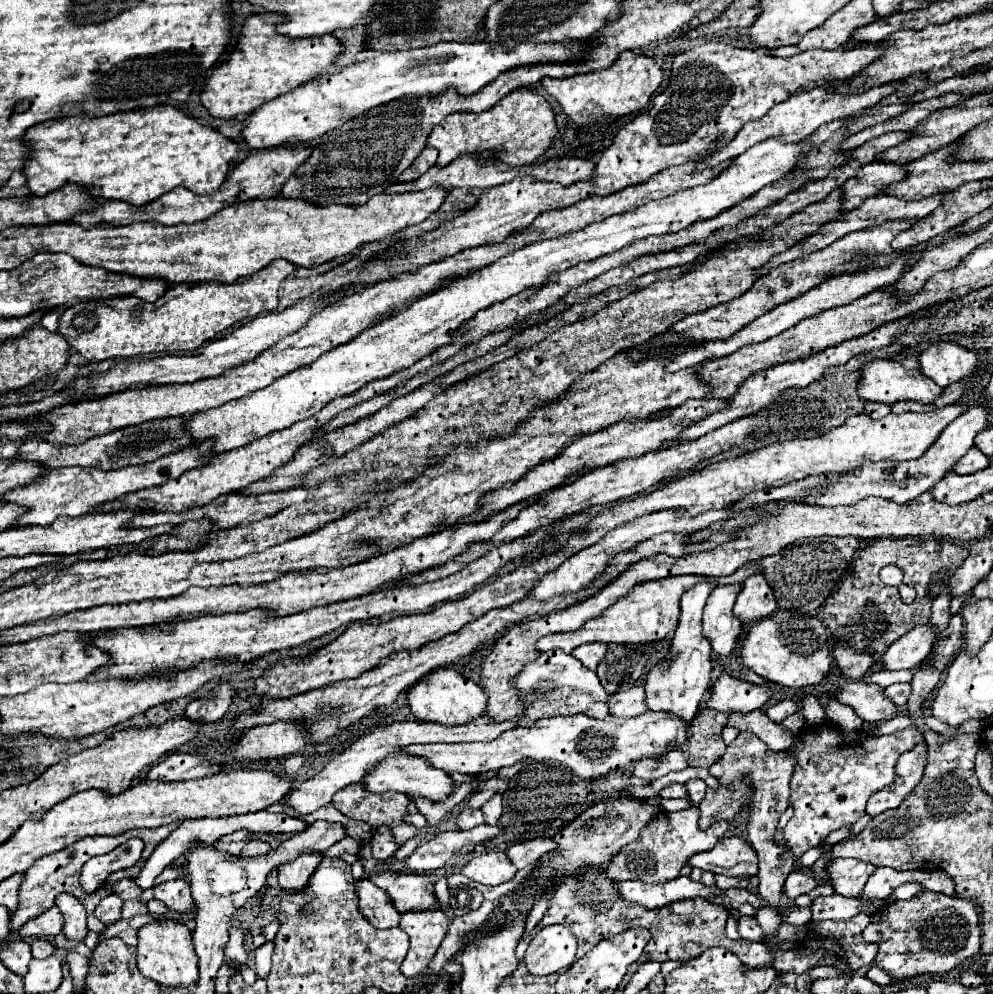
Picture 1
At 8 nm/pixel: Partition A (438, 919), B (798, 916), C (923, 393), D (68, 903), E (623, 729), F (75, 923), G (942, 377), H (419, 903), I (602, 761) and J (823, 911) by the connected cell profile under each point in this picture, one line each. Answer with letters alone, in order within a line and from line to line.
A
B
C
D F
E I
G
H
J

